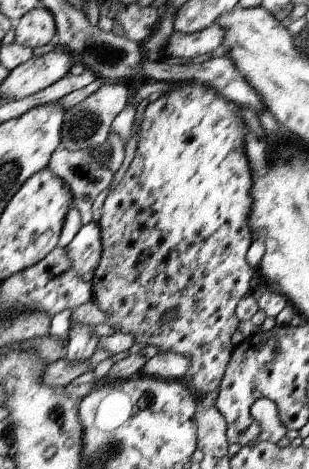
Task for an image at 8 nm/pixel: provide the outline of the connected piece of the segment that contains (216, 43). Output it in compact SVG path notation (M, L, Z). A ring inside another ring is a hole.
M213 22L208 28L192 34L173 34L164 48L164 58L196 58L214 52L224 42L224 28Z

